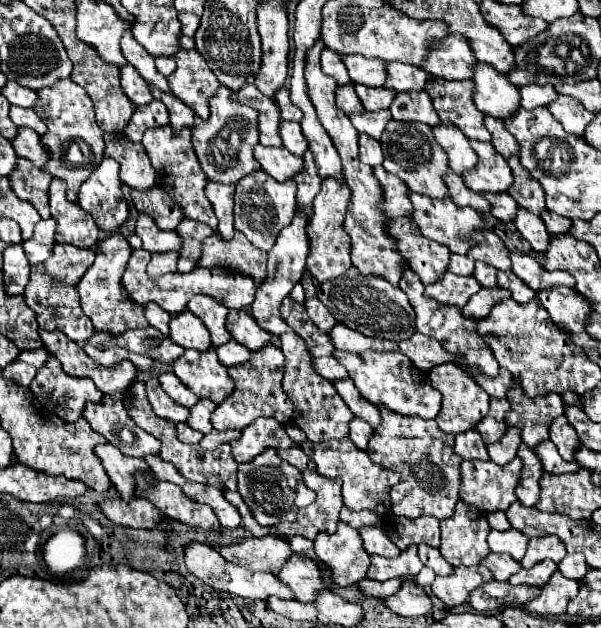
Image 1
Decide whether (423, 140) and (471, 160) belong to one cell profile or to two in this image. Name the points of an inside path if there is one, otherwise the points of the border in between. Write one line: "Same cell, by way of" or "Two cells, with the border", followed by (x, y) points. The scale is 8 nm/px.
Two cells, with the border (432, 128), (433, 135), (435, 136), (437, 143), (441, 145), (441, 147), (445, 150), (446, 156), (448, 156), (449, 158), (450, 170)

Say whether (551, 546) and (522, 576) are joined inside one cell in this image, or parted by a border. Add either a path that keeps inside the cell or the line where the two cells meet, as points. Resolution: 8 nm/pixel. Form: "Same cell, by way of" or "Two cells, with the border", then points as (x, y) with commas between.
Two cells, with the border (522, 566), (524, 568), (533, 567), (533, 565), (536, 565), (537, 563), (540, 563), (544, 560), (551, 560), (558, 564)

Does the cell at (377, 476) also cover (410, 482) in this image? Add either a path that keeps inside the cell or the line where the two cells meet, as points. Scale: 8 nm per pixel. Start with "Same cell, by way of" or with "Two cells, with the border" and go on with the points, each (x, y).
Two cells, with the border (367, 451), (369, 457), (377, 465), (392, 469), (400, 477), (400, 481), (390, 492), (393, 515)

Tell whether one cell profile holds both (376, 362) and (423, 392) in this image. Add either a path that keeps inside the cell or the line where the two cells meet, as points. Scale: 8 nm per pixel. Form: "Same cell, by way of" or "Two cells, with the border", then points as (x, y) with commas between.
Same cell, by way of (401, 386)

